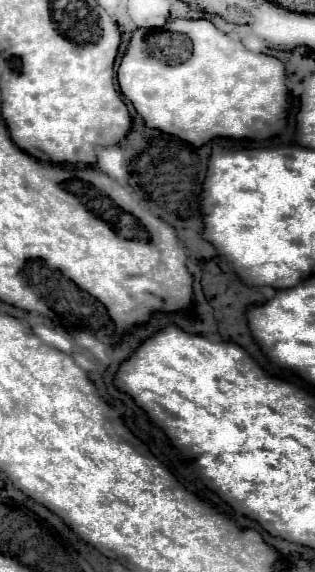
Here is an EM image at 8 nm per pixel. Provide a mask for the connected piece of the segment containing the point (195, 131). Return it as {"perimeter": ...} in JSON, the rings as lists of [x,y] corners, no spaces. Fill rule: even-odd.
{"perimeter":[[[176,18],[162,28],[134,30],[118,66],[118,86],[148,128],[178,136],[192,146],[202,146],[212,138],[266,140],[286,124],[288,88],[282,62],[266,54],[250,52],[240,40],[220,32],[204,18]]]}

